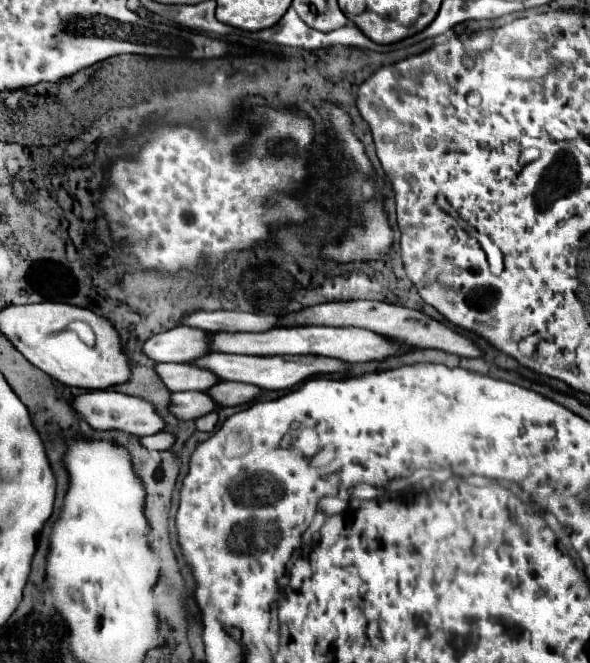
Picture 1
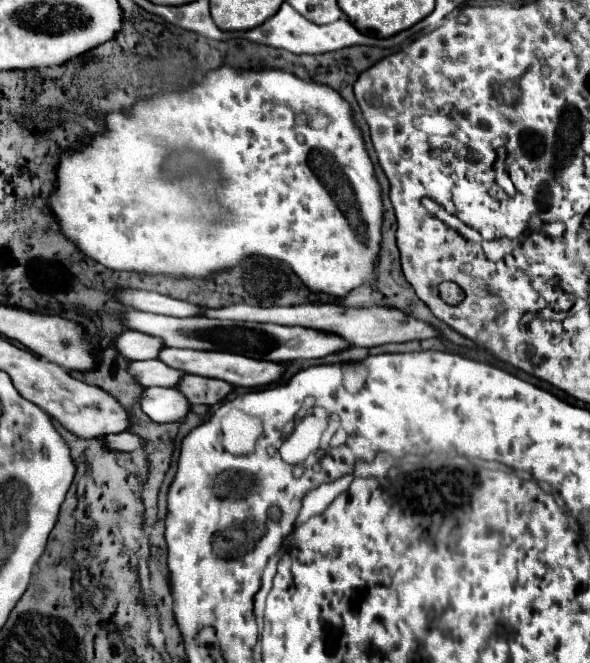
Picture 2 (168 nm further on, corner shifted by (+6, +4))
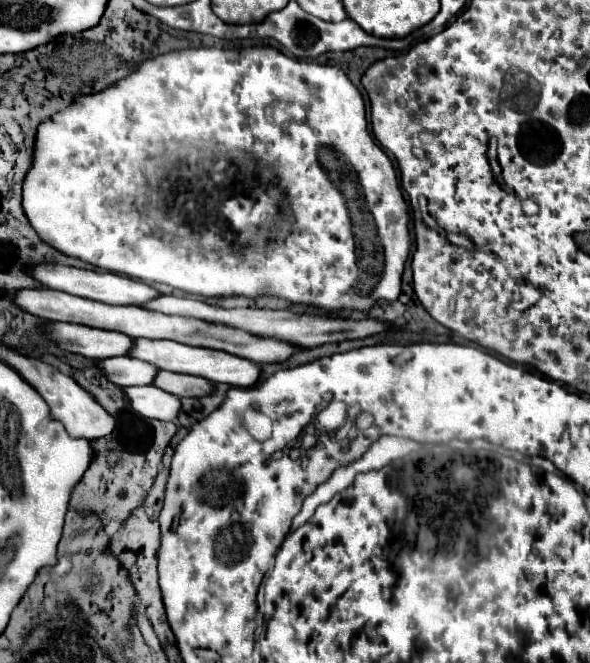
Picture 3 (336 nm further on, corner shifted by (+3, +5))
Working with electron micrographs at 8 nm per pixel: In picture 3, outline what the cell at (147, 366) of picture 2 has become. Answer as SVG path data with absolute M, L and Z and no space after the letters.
M109 357L101 359L99 367L111 379L111 383L119 387L131 387L131 385L149 385L159 371L151 363L133 359L133 357Z

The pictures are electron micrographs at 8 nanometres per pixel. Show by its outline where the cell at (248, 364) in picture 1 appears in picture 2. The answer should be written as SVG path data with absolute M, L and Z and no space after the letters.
M164 348L158 356L168 366L182 370L186 374L198 374L198 376L238 376L238 378L220 378L230 382L232 386L244 386L244 388L262 388L272 382L278 382L286 370L284 362L266 362L266 360L252 360L248 356L232 354L232 352L206 352L206 350L180 350L180 348Z

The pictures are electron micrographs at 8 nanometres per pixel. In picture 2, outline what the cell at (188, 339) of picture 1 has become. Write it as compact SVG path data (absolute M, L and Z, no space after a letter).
M126 330L116 338L116 348L128 360L150 360L158 358L164 342L158 336L148 336L136 330Z

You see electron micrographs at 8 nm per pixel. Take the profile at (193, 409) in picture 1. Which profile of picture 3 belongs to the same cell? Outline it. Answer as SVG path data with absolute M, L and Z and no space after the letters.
M155 385L123 387L123 391L129 397L131 407L143 417L159 421L175 421L181 411L181 401L171 393L157 389Z

